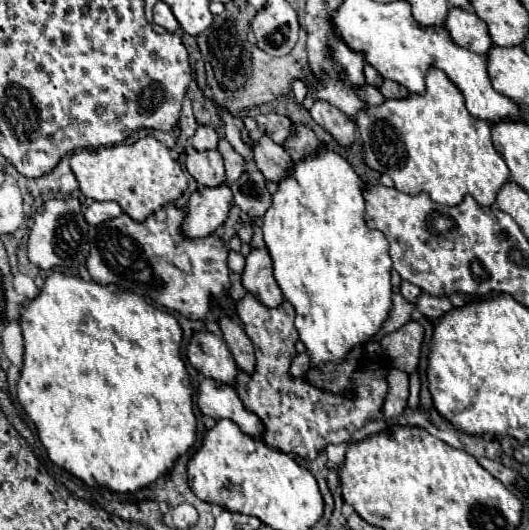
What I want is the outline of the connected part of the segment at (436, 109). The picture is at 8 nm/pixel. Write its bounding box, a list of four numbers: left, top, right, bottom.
[357,67,511,207]

